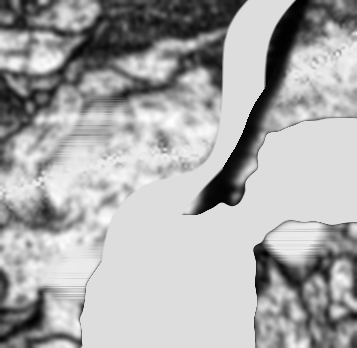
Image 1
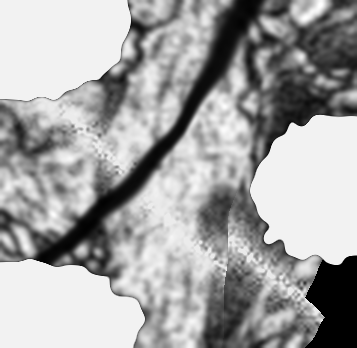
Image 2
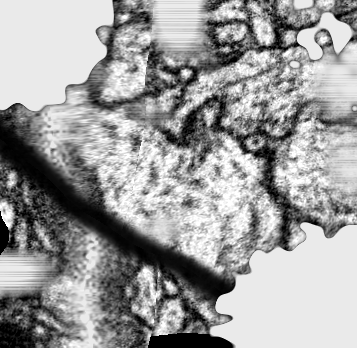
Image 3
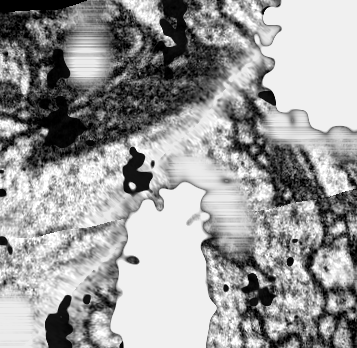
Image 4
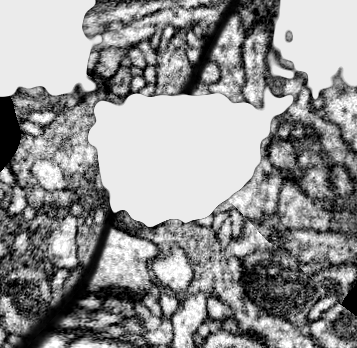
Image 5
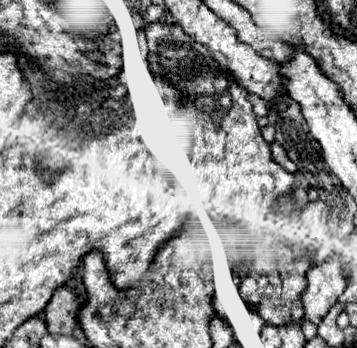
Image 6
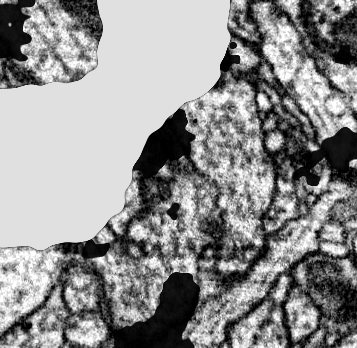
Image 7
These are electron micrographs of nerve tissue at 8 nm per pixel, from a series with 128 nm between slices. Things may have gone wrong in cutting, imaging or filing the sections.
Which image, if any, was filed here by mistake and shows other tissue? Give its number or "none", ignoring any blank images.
5

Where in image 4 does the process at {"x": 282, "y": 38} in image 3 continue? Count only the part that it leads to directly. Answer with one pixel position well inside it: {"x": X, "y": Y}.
{"x": 338, "y": 303}

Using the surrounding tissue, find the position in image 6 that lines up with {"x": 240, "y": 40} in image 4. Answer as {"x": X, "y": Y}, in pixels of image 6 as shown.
{"x": 255, "y": 27}

